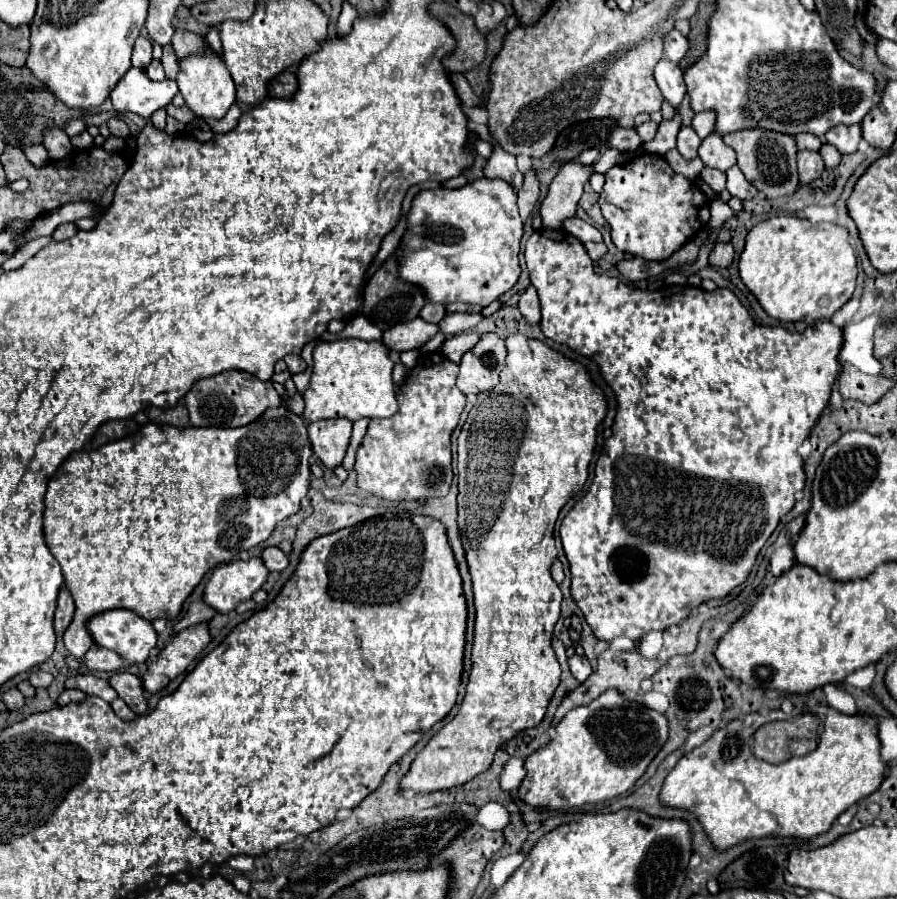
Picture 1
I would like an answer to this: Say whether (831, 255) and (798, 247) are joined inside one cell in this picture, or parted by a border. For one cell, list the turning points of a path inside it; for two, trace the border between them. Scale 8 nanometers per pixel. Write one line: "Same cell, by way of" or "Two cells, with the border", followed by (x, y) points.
Same cell, by way of (814, 248)

